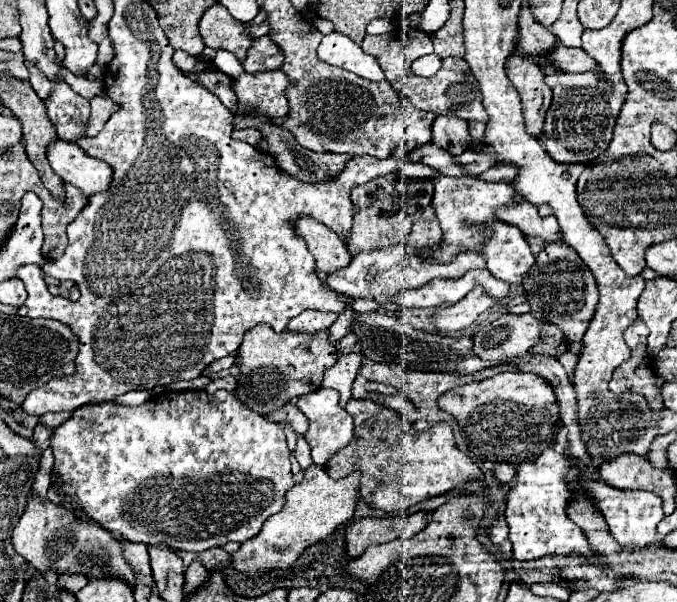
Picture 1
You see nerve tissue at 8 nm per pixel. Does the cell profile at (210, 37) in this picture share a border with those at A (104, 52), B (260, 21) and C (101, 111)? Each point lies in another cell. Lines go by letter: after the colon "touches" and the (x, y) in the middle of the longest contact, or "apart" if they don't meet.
A: apart
B: touches (249, 30)
C: apart

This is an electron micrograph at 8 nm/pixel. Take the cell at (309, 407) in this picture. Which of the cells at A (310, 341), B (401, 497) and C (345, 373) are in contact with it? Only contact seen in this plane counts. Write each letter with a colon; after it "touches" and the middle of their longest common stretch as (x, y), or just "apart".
A: touches (307, 394)
B: touches (351, 438)
C: touches (336, 392)

